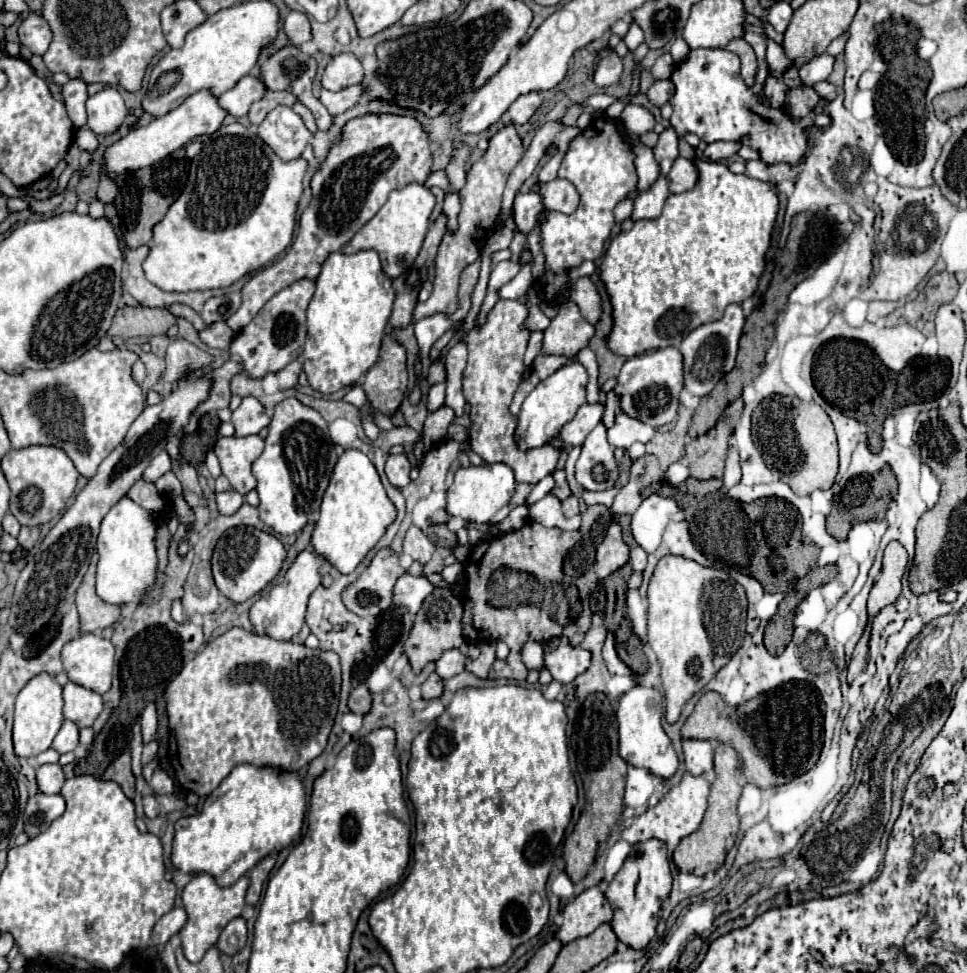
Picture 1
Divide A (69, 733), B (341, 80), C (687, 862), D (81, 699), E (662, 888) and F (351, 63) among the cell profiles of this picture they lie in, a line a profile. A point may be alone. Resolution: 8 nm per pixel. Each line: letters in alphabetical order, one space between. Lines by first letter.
A
B F
C
D
E

